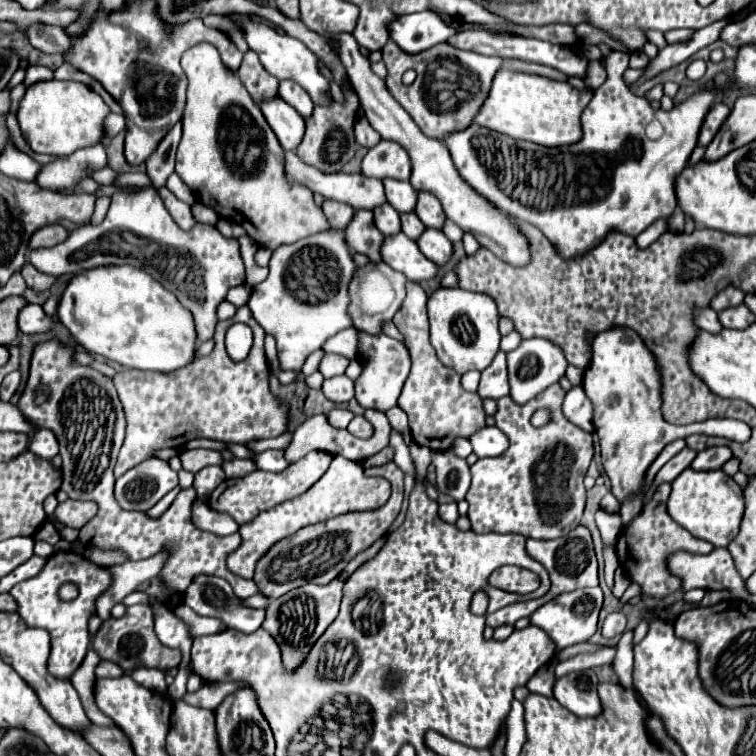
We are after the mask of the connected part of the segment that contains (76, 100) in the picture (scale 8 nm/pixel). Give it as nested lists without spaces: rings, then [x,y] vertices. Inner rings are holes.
[[[43,80],[27,88],[15,112],[25,142],[37,154],[73,154],[79,148],[101,142],[103,118],[109,114],[107,104],[89,86],[81,82]]]

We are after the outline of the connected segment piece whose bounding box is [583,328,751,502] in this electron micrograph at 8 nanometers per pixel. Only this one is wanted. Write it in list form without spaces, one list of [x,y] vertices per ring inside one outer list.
[[[611,328],[593,340],[593,360],[585,368],[583,390],[595,408],[593,424],[601,444],[603,468],[611,480],[611,492],[619,502],[643,490],[645,472],[665,444],[691,434],[719,436],[735,442],[747,442],[751,436],[751,428],[741,420],[705,420],[685,428],[665,422],[661,416],[661,376],[657,362],[643,340],[629,328]]]

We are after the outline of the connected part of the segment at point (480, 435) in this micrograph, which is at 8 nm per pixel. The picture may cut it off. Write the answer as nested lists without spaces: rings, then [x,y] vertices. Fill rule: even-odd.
[[[485,426],[483,430],[475,432],[471,438],[471,446],[473,446],[473,452],[479,456],[479,458],[485,458],[485,456],[501,456],[507,448],[509,448],[509,440],[503,432],[499,432],[495,426]]]

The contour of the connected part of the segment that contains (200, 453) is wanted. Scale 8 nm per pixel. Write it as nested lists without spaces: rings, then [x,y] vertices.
[[[183,450],[179,454],[179,458],[181,458],[183,468],[193,472],[193,474],[199,472],[201,468],[205,468],[205,466],[211,466],[211,464],[219,466],[221,460],[223,460],[223,456],[215,450]]]

